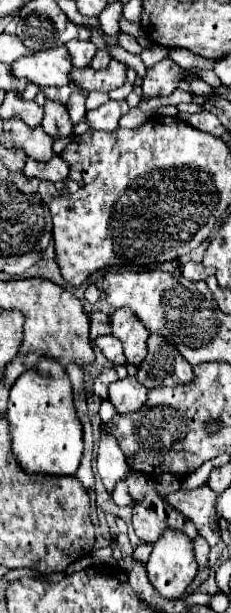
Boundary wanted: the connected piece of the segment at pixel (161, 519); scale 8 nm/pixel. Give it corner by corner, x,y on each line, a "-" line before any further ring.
130,471
126,481
130,497
136,501
132,507
132,525
142,541
154,543
166,527
180,529
190,539
198,535
194,523
190,523
190,519
186,519
180,511
168,505
164,497
158,495
152,479
148,479
138,471

